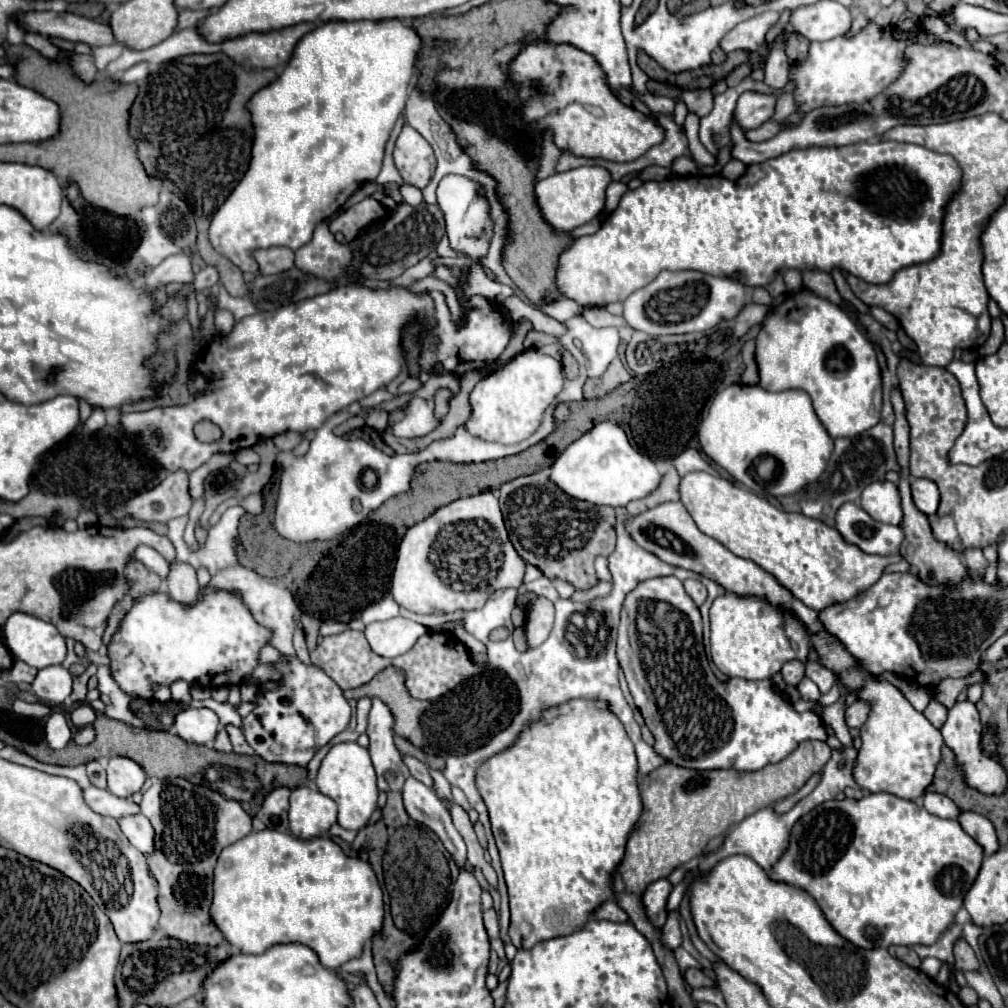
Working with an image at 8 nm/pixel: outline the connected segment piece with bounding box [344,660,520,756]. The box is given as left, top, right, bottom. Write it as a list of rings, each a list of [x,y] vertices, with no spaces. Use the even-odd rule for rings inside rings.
[[[474,660],[480,666],[486,664],[486,670],[480,674],[474,674],[466,678],[456,690],[448,692],[446,696],[428,702],[428,700],[416,700],[410,696],[406,688],[406,674],[400,668],[388,666],[378,676],[374,676],[368,684],[344,690],[344,698],[380,698],[392,712],[394,712],[394,732],[406,740],[410,740],[414,746],[422,748],[426,754],[436,756],[450,756],[450,754],[468,754],[482,746],[486,746],[492,736],[502,732],[512,724],[512,718],[520,712],[520,698],[516,684],[504,674],[494,670],[488,662]]]

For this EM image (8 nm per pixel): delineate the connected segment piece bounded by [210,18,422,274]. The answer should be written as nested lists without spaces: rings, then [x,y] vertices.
[[[386,18],[386,20],[354,20],[354,22],[344,22],[344,20],[330,20],[320,24],[318,28],[314,28],[312,32],[308,32],[300,42],[298,48],[294,50],[294,56],[288,62],[288,68],[278,76],[276,82],[272,82],[270,86],[262,88],[262,92],[258,92],[258,96],[254,96],[254,100],[250,100],[250,112],[254,116],[254,152],[252,152],[252,160],[250,160],[250,168],[246,172],[246,176],[240,180],[238,188],[234,188],[234,192],[226,198],[226,202],[222,204],[222,208],[214,214],[214,220],[210,224],[210,244],[212,248],[222,254],[224,258],[228,258],[230,262],[234,262],[242,272],[252,272],[258,274],[258,264],[252,256],[254,250],[258,248],[272,248],[272,246],[288,246],[292,250],[304,246],[310,242],[312,232],[316,228],[318,222],[330,218],[334,212],[338,212],[338,208],[366,182],[376,180],[380,168],[382,168],[382,158],[384,158],[384,146],[390,138],[390,132],[398,120],[398,116],[402,114],[404,106],[406,106],[406,98],[408,98],[408,88],[410,88],[410,80],[416,74],[416,60],[420,56],[422,50],[422,38],[420,34],[406,24],[400,18]]]

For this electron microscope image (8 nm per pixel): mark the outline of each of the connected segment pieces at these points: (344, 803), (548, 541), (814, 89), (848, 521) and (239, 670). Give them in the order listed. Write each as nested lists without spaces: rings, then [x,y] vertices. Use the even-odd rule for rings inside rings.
[[[342,742],[332,746],[332,750],[326,754],[318,770],[316,786],[322,794],[330,796],[338,804],[338,824],[346,830],[364,828],[378,806],[378,786],[374,766],[370,762],[368,750],[356,742]]]
[[[546,468],[506,482],[500,488],[500,510],[508,538],[526,564],[540,568],[548,580],[560,578],[576,590],[598,584],[594,558],[610,556],[616,546],[616,510],[612,506],[596,506],[568,496],[550,480],[550,468]]]
[[[874,24],[866,26],[858,36],[846,38],[838,36],[828,42],[812,42],[808,60],[800,66],[790,68],[790,76],[796,80],[796,102],[800,112],[810,112],[810,108],[830,106],[830,104],[848,104],[858,100],[868,100],[876,96],[902,72],[902,48],[910,42],[934,44],[938,42],[934,36],[918,32],[898,32],[898,30],[882,30]],[[850,52],[850,54],[846,54]]]
[[[846,502],[836,516],[836,528],[846,542],[860,546],[868,554],[888,556],[900,550],[904,532],[900,526],[888,526],[872,520],[860,506]]]
[[[210,584],[200,590],[200,596],[194,604],[176,602],[166,590],[158,590],[154,594],[140,596],[132,602],[130,612],[120,622],[116,634],[108,644],[110,658],[110,674],[120,686],[122,692],[134,698],[154,698],[156,686],[170,686],[176,680],[184,680],[190,686],[200,688],[218,688],[232,686],[250,680],[254,668],[258,666],[260,650],[270,642],[270,628],[260,626],[238,592],[214,590]]]

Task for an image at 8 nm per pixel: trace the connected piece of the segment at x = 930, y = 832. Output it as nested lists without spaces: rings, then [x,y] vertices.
[[[876,792],[876,794],[868,794],[864,796],[862,800],[830,800],[830,802],[824,802],[820,804],[818,808],[814,808],[810,814],[802,816],[794,828],[792,828],[792,838],[790,838],[790,846],[788,850],[784,852],[784,856],[774,864],[772,868],[772,878],[774,880],[780,880],[780,882],[786,882],[786,884],[792,884],[792,886],[798,886],[802,890],[806,890],[822,908],[826,920],[832,924],[832,928],[840,934],[840,936],[846,936],[846,940],[850,940],[852,944],[858,944],[860,948],[888,948],[892,944],[898,944],[898,946],[914,946],[914,944],[934,944],[938,940],[938,936],[954,922],[956,918],[956,912],[962,908],[962,902],[964,902],[964,896],[966,892],[970,890],[970,886],[974,884],[976,876],[978,876],[978,870],[980,870],[980,864],[982,864],[982,858],[984,858],[984,850],[982,846],[972,838],[968,836],[962,826],[958,824],[958,820],[944,820],[944,818],[938,818],[934,814],[930,814],[922,804],[918,802],[912,802],[912,800],[904,800],[904,798],[898,798],[894,794],[888,794],[888,792]]]

